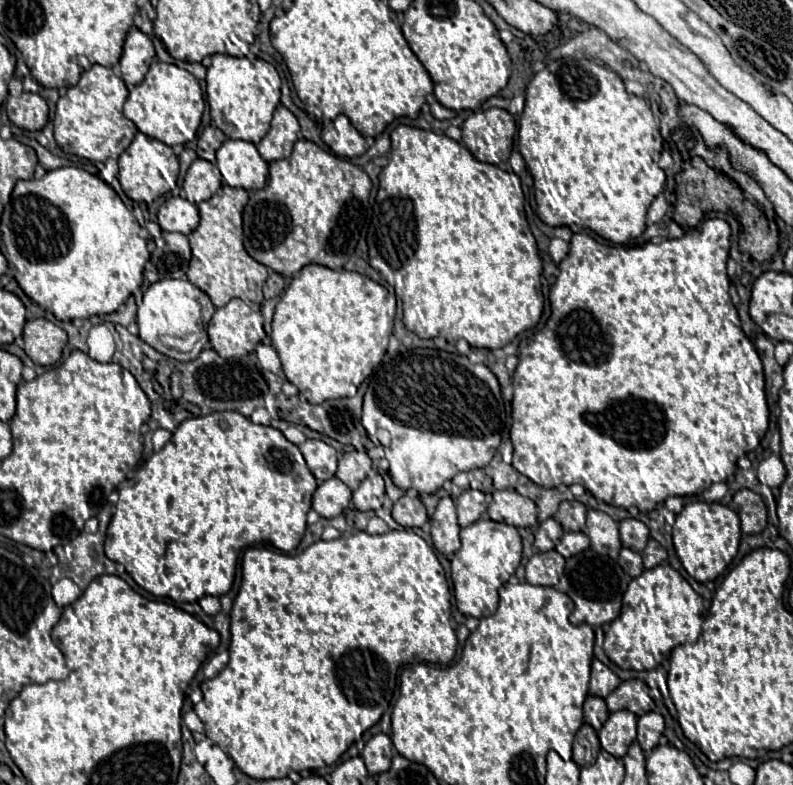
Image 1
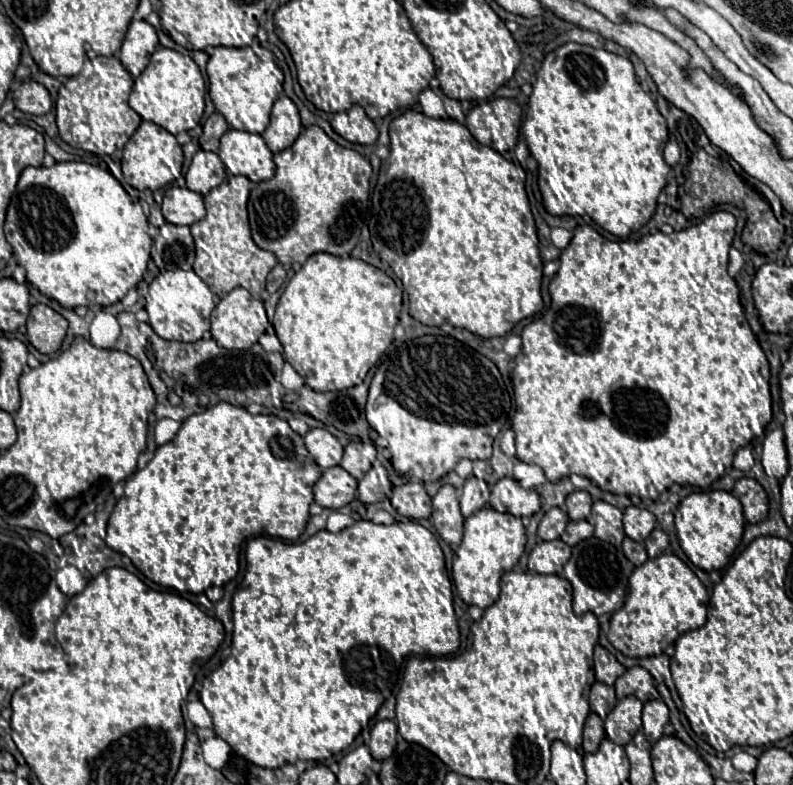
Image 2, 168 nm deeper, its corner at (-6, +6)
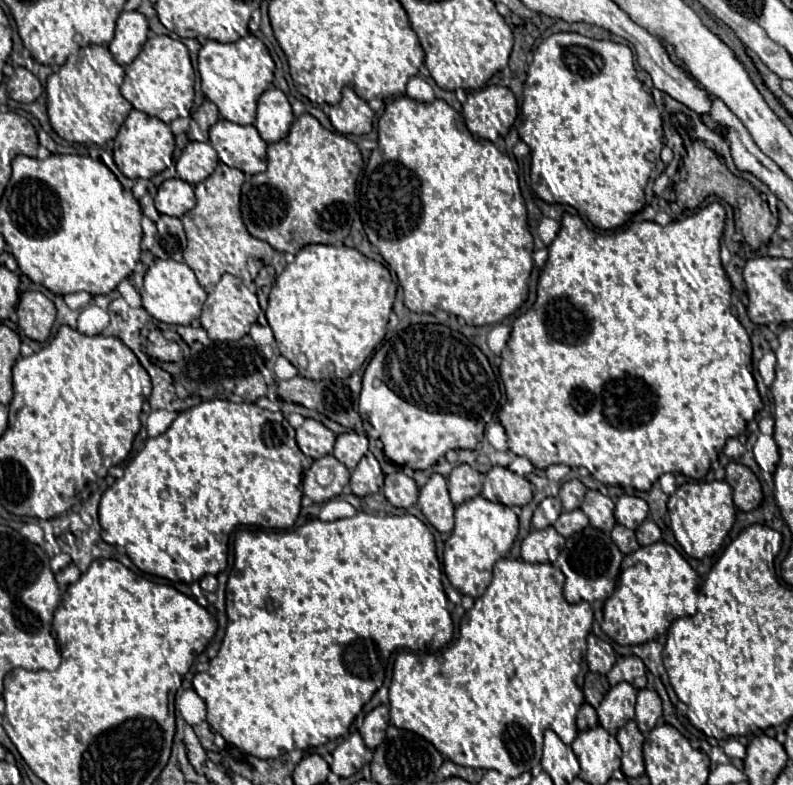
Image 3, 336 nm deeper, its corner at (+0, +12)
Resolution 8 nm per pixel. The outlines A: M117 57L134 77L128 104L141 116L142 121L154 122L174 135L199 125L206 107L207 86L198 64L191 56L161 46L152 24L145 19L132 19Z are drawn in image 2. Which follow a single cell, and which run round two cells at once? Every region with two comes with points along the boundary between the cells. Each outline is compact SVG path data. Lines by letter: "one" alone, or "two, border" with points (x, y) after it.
A: two, border (160, 45), (150, 54), (146, 66), (136, 78)

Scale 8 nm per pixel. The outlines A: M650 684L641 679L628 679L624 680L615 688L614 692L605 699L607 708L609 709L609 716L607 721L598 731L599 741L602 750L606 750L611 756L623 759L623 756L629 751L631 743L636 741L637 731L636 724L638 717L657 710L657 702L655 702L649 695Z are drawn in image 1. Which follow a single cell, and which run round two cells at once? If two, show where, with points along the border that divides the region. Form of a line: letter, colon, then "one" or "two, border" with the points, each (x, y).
A: two, border (610, 713), (619, 709), (626, 709), (637, 717)

